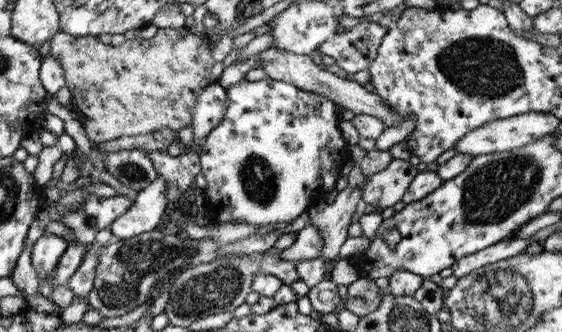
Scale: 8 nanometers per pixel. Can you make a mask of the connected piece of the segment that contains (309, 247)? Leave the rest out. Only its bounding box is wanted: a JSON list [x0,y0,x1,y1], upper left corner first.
[261,224,323,265]

